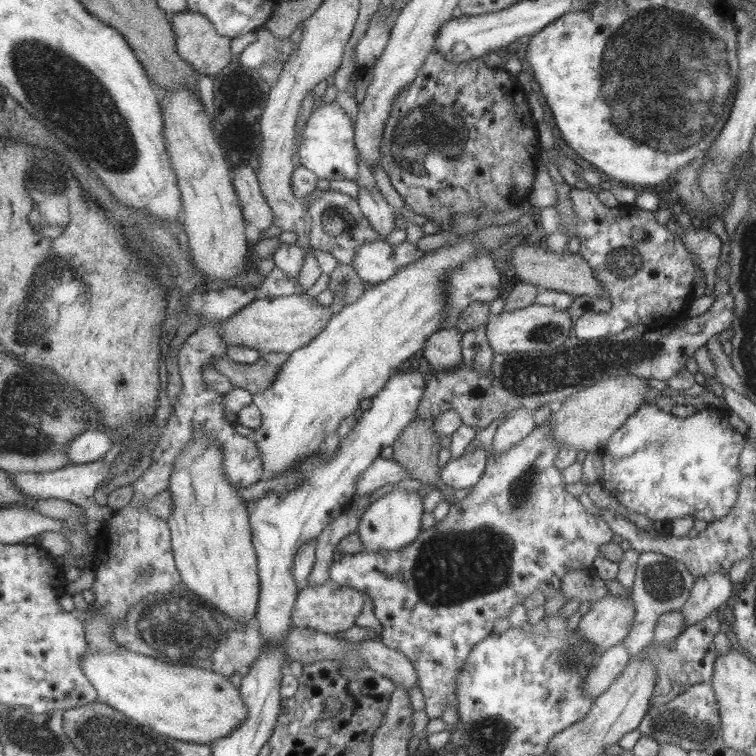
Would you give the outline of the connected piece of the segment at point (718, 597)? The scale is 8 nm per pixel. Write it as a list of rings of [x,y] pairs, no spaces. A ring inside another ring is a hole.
[[[707,573],[694,579],[687,601],[677,610],[683,615],[685,626],[695,624],[720,609],[734,587],[727,574]]]

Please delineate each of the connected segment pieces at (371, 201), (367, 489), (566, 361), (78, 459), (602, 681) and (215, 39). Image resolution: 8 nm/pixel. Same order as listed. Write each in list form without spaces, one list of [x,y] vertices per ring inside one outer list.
[[[364,187],[357,188],[358,207],[369,220],[371,228],[377,230],[381,239],[385,239],[387,234],[393,230],[393,208],[383,199],[378,190],[367,190]]]
[[[375,458],[373,463],[355,478],[355,497],[372,493],[384,484],[395,484],[409,478],[409,472],[397,462],[385,458]]]
[[[727,291],[713,300],[704,314],[690,315],[683,326],[673,328],[664,336],[656,329],[629,326],[618,334],[581,341],[571,330],[563,344],[550,350],[493,353],[490,370],[480,376],[464,363],[447,370],[444,377],[442,370],[433,370],[431,377],[424,382],[415,418],[433,420],[439,413],[455,410],[461,422],[479,430],[519,407],[533,411],[541,406],[555,409],[569,396],[609,378],[628,375],[669,381],[713,334],[730,328],[732,304],[733,295]]]
[[[89,428],[70,440],[64,454],[69,463],[85,465],[101,460],[105,453],[110,450],[111,443],[108,434],[102,429]]]
[[[623,643],[609,647],[597,660],[597,666],[583,680],[583,693],[593,700],[599,696],[617,678],[627,666],[633,654],[625,650]]]
[[[189,10],[168,15],[173,37],[175,37],[175,53],[190,64],[202,76],[214,76],[221,68],[229,67],[234,60],[229,48],[229,37],[215,32],[214,26],[202,14]]]

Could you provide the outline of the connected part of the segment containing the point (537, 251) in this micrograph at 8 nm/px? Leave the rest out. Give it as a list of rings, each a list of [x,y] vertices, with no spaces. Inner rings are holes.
[[[517,244],[509,252],[510,258],[507,261],[513,266],[514,274],[522,282],[535,284],[539,289],[556,290],[575,296],[607,296],[605,289],[601,288],[599,281],[593,277],[593,270],[587,261],[577,252],[571,253],[568,250],[558,253],[555,251],[543,250],[532,245]]]

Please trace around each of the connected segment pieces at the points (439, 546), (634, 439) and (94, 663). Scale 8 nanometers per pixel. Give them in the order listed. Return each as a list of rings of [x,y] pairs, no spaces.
[[[543,424],[536,426],[525,438],[522,438],[505,453],[497,455],[488,454],[483,474],[471,486],[466,496],[451,504],[446,516],[441,521],[435,522],[433,526],[421,531],[410,545],[387,552],[380,550],[365,551],[363,549],[361,552],[355,554],[345,554],[339,560],[333,561],[329,565],[329,579],[338,585],[349,586],[349,588],[361,591],[371,598],[374,616],[379,620],[381,626],[383,626],[379,634],[380,641],[385,646],[403,653],[411,661],[411,664],[413,664],[413,669],[417,673],[417,684],[424,701],[423,710],[429,718],[440,718],[445,706],[456,710],[457,695],[453,693],[453,690],[455,690],[457,674],[461,670],[461,666],[463,666],[469,650],[492,632],[493,622],[497,618],[509,616],[513,606],[519,602],[523,602],[534,590],[540,590],[545,598],[549,598],[554,591],[560,590],[561,577],[567,571],[581,570],[594,572],[593,559],[599,555],[601,545],[609,542],[611,536],[613,536],[612,530],[600,516],[596,517],[595,515],[588,514],[577,500],[577,497],[565,491],[566,483],[560,471],[554,466],[555,456],[559,450],[560,445],[555,441],[553,435],[549,433],[549,429]]]
[[[644,403],[613,431],[609,440],[597,451],[602,463],[599,483],[609,491],[609,495],[613,494],[613,505],[622,504],[625,510],[643,514],[651,521],[693,517],[693,520],[713,522],[725,516],[735,504],[738,483],[742,478],[738,457],[746,442],[747,437],[729,425],[727,413],[703,409],[679,418],[668,409]]]
[[[86,647],[81,657],[81,670],[89,684],[96,690],[96,698],[99,698],[101,703],[111,706],[142,727],[149,727],[158,735],[183,742],[203,744],[207,740],[211,742],[223,738],[237,725],[241,725],[247,714],[239,690],[229,682],[229,678],[215,674],[211,670],[178,665],[169,660],[159,660],[125,649],[105,653],[89,647]]]

